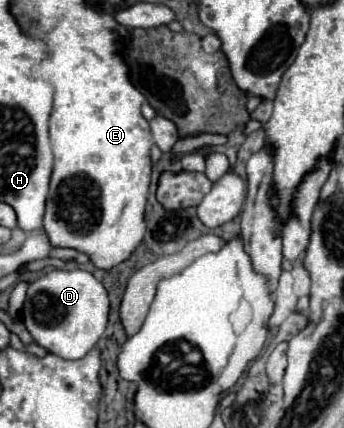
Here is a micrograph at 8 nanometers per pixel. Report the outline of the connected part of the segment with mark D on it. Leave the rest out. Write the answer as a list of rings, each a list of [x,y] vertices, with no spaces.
[[[54,269],[30,283],[20,317],[32,339],[48,353],[62,359],[80,359],[104,335],[108,309],[108,293],[92,273],[82,269]]]

